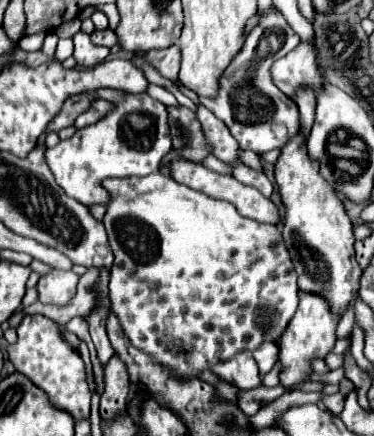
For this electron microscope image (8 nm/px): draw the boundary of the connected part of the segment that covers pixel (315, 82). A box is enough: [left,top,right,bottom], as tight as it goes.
[271,41,323,97]

